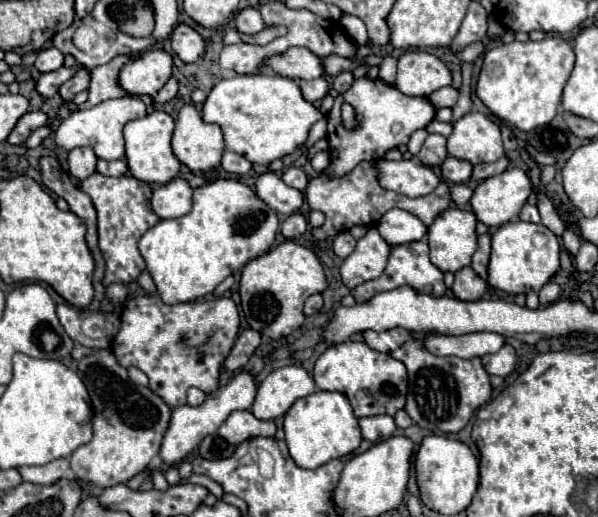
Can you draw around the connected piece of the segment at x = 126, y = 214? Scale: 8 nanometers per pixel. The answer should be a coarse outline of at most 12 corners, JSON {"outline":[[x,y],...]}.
{"outline":[[132,175],[80,181],[98,213],[102,283],[146,269],[138,241],[160,221]]}

